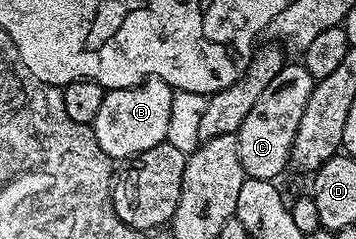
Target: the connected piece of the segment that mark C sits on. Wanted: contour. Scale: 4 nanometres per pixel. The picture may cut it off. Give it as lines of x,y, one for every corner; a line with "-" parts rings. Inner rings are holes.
283,65
282,71
272,80
260,100
256,100
252,112
244,116
244,124
240,124
237,136
240,164
247,178
274,182
288,170
292,144
296,140
296,128
300,128
300,119
308,105
308,96
312,96
314,91
315,81
306,66

